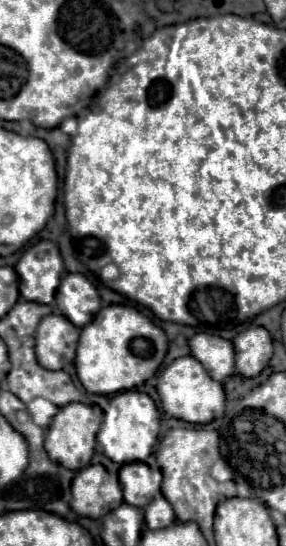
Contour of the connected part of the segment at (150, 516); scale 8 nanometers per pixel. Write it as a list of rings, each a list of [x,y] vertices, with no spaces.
[[[164,497],[152,499],[150,505],[144,509],[144,515],[150,529],[164,529],[166,525],[174,523],[174,509]]]

